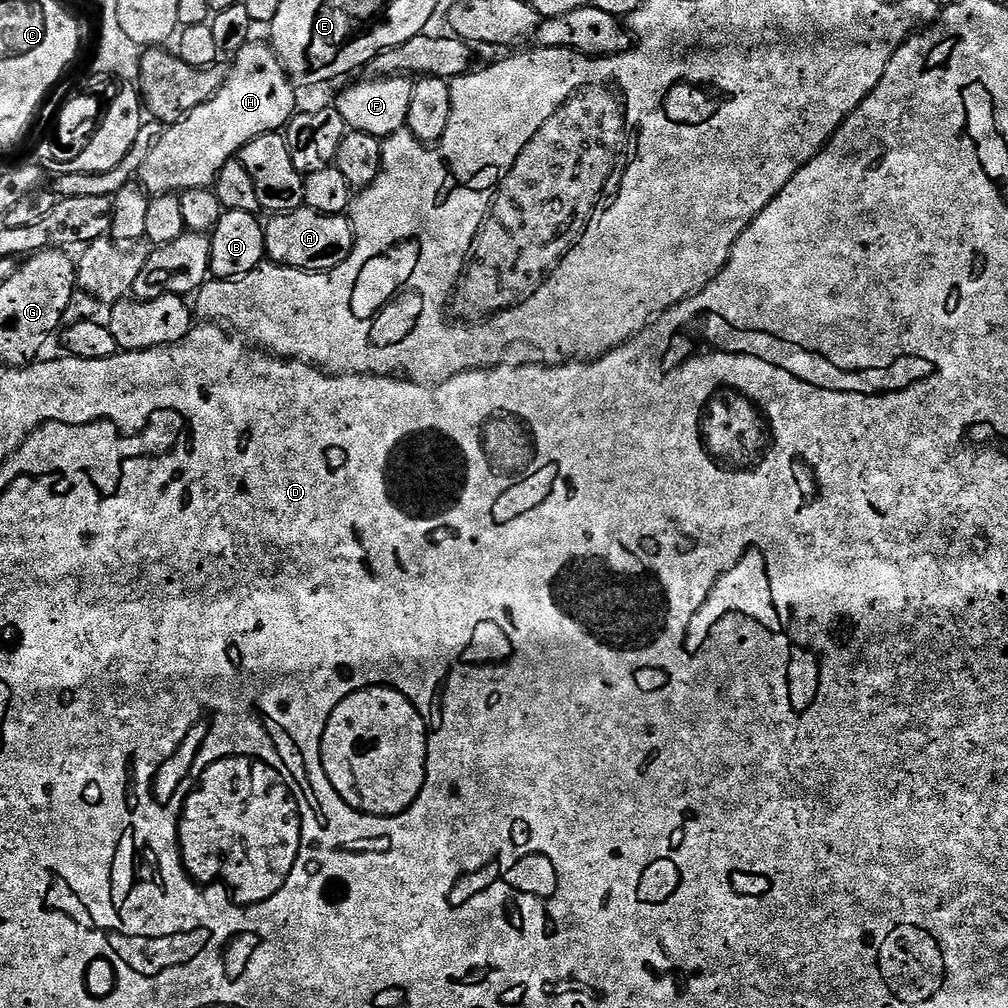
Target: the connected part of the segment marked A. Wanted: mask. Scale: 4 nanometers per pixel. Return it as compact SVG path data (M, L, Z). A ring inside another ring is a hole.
M305 206L293 212L273 215L269 220L272 221L264 224L264 251L267 259L273 260L280 268L329 272L342 266L342 262L350 258L356 244L351 219L344 214L331 216Z

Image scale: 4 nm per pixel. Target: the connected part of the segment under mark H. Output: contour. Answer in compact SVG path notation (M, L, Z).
M249 42L241 52L235 53L233 60L236 61L230 64L228 78L214 98L190 110L190 114L183 116L177 124L165 127L154 150L150 150L146 162L140 168L138 180L149 197L179 194L195 188L212 188L228 160L239 157L240 151L250 141L259 136L265 136L267 132L280 132L292 119L298 108L297 89L288 79L288 72L277 58L275 50L267 43L256 43Z

